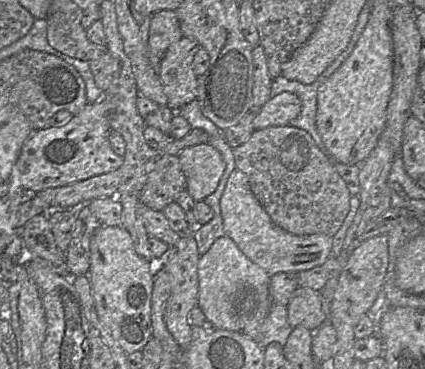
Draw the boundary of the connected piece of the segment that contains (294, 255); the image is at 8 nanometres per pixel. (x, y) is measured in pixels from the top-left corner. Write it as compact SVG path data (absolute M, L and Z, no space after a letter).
M235 169L229 176L221 200L221 215L225 236L231 238L238 248L270 276L278 273L299 273L322 266L332 256L333 237L326 234L294 235L276 225L254 196L247 175Z

